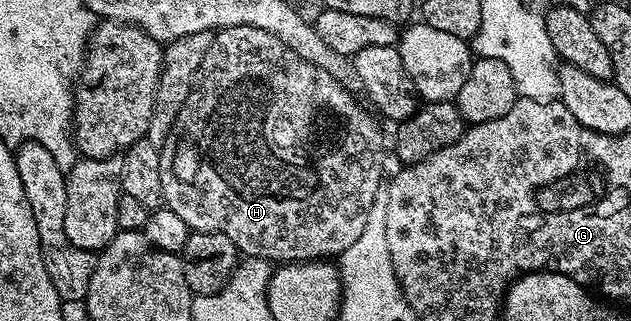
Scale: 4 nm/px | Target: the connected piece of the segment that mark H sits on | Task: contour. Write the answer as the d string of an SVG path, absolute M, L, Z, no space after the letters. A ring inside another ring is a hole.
M236 25L233 31L239 31L239 43L259 43L259 65L265 65L265 133L261 127L261 139L257 141L247 141L243 145L243 151L227 151L227 159L217 159L217 163L209 163L215 167L180 167L183 171L199 171L199 173L185 173L193 181L193 189L177 189L177 181L169 177L167 171L159 171L159 179L163 179L163 205L170 209L187 225L190 231L199 233L222 233L235 243L235 247L242 254L248 255L253 259L264 259L270 263L292 263L294 261L311 261L314 259L333 259L336 258L359 235L363 232L363 227L369 218L369 211L373 208L377 197L377 180L381 173L377 170L377 160L381 157L381 135L376 127L361 114L359 106L353 102L353 97L349 94L350 90L336 81L327 71L315 67L309 61L304 61L295 51L291 51L283 44L274 33L263 31L259 27L247 27L246 25Z

